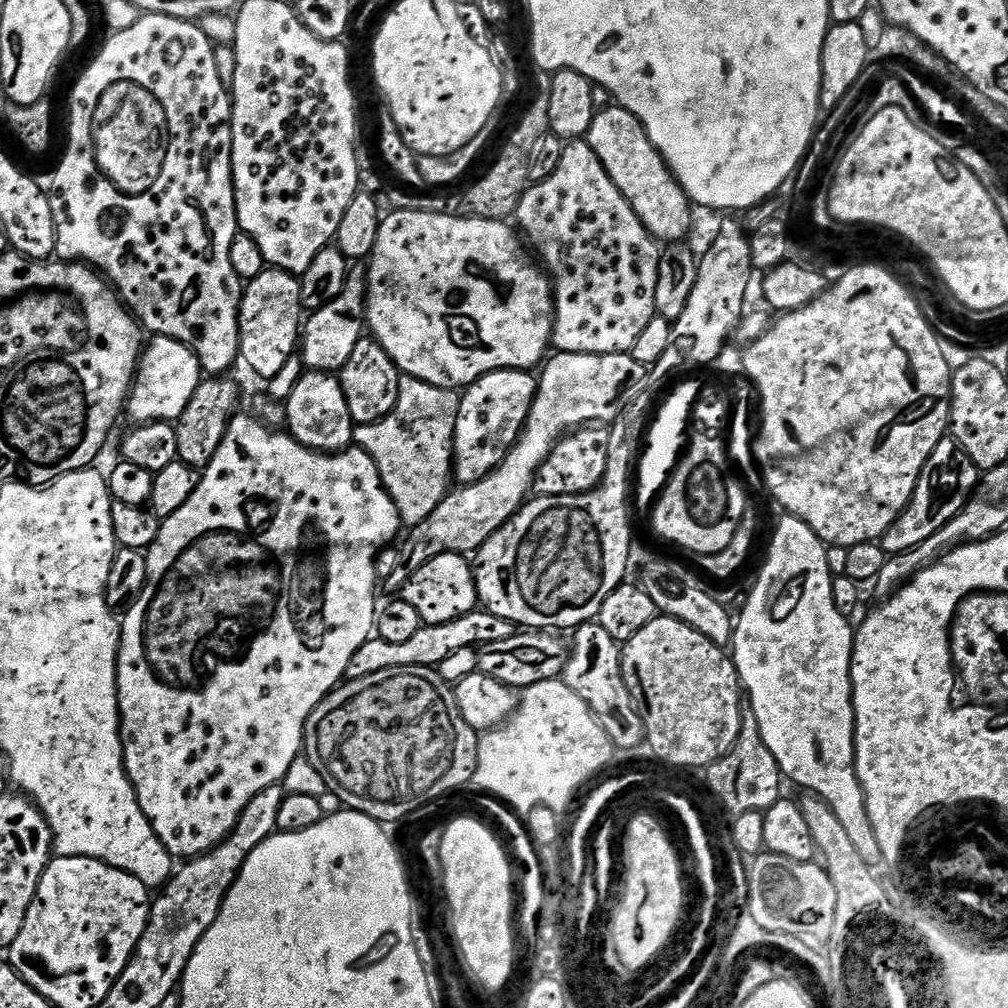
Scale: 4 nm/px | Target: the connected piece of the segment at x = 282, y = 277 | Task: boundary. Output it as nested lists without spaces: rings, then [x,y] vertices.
[[[269,267],[258,278],[245,285],[244,296],[240,302],[240,358],[256,375],[262,377],[262,380],[273,378],[282,370],[289,358],[295,355],[302,332],[303,312],[299,279],[289,272]]]

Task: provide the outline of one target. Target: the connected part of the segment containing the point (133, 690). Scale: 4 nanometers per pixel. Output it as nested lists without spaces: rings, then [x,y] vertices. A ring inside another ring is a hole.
[[[233,416],[226,438],[222,438],[222,446],[218,446],[218,454],[214,454],[210,466],[200,472],[194,494],[190,494],[186,503],[161,523],[158,538],[146,552],[146,586],[138,602],[123,613],[120,625],[116,681],[124,765],[138,802],[150,826],[154,826],[154,834],[158,834],[162,846],[166,846],[172,857],[202,856],[217,848],[234,830],[250,798],[262,794],[266,786],[283,781],[286,770],[290,770],[290,762],[301,755],[304,727],[310,714],[347,677],[350,658],[358,654],[367,640],[373,639],[378,615],[377,605],[372,605],[372,591],[378,588],[376,555],[401,535],[400,528],[402,532],[398,506],[394,506],[390,494],[384,489],[374,458],[370,458],[362,448],[349,446],[343,452],[317,452],[315,448],[299,444],[287,431],[275,432],[252,416]]]

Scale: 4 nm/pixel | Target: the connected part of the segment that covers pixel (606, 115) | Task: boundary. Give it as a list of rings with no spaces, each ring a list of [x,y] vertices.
[[[622,106],[599,109],[586,139],[594,154],[598,154],[606,174],[610,174],[610,182],[622,190],[626,202],[634,206],[634,214],[638,214],[651,236],[660,242],[680,242],[689,235],[694,205],[630,110]]]

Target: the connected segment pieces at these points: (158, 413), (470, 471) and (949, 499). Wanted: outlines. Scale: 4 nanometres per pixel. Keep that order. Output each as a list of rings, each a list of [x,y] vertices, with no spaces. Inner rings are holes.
[[[153,335],[151,339],[152,345],[143,349],[126,405],[126,416],[136,420],[134,422],[137,425],[179,420],[190,398],[194,398],[194,390],[198,390],[202,379],[199,358],[181,340],[158,335]]]
[[[523,368],[494,370],[463,389],[452,443],[452,475],[457,485],[486,478],[506,458],[524,431],[524,424],[536,397],[538,380]]]
[[[945,438],[934,446],[934,454],[922,466],[922,474],[914,486],[914,494],[910,502],[902,510],[902,514],[886,530],[882,537],[882,545],[888,556],[906,554],[906,550],[914,550],[926,542],[926,538],[938,534],[942,526],[946,526],[964,509],[966,502],[972,497],[972,492],[982,479],[981,469],[962,450],[960,443],[951,438]]]

